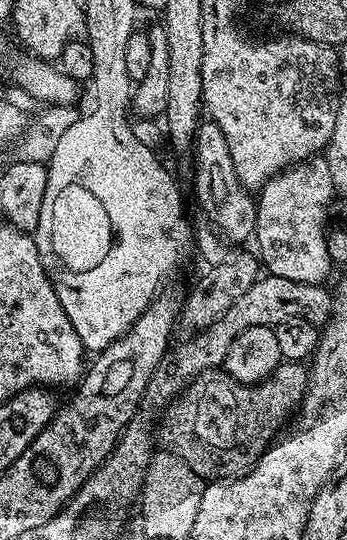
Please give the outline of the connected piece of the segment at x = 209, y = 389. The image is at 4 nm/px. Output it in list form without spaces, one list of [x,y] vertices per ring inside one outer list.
[[[283,360],[270,378],[251,385],[236,382],[222,369],[199,374],[162,411],[157,426],[162,449],[183,458],[185,464],[189,464],[189,468],[204,480],[230,480],[248,474],[284,429],[288,419],[296,413],[307,390],[307,371],[304,363]]]

